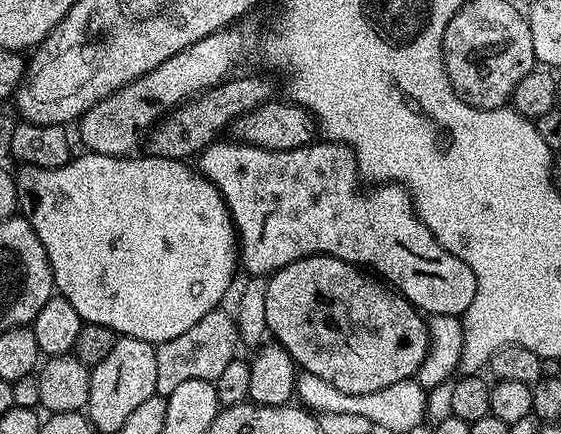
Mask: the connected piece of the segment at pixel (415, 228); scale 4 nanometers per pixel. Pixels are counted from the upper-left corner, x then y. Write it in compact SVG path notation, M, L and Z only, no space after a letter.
M316 140L293 150L267 150L251 142L212 142L198 155L198 169L222 196L236 228L238 262L248 276L271 276L299 258L329 254L353 266L375 272L407 302L425 315L463 315L474 299L476 277L458 256L446 252L422 224L412 204L412 195L399 184L376 184L372 190L356 190L356 155L342 142Z

